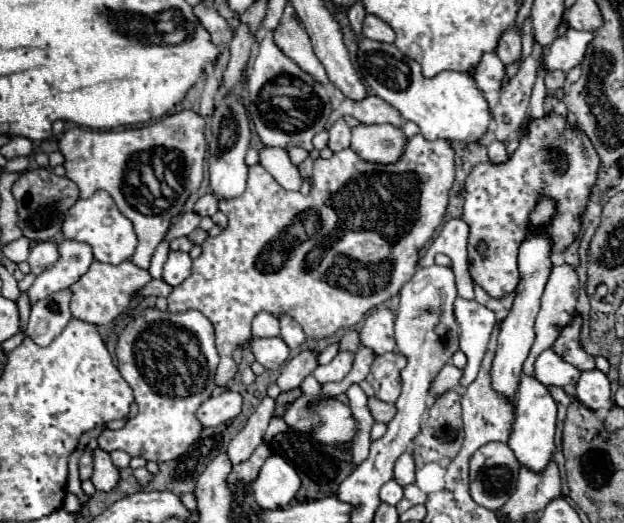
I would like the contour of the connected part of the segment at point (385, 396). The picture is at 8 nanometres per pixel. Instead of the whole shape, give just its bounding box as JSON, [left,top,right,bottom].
[367,352,405,402]

